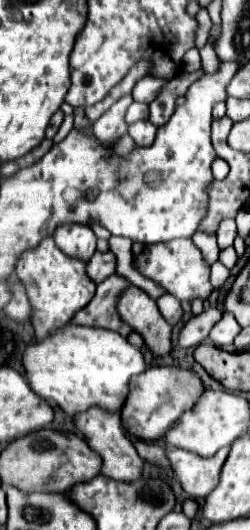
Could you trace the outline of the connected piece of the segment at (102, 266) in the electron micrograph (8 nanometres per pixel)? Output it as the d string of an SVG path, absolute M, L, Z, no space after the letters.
M96 251L94 257L90 257L90 261L86 263L86 273L94 283L102 283L106 277L114 273L114 269L116 269L116 257L110 251L106 253Z

